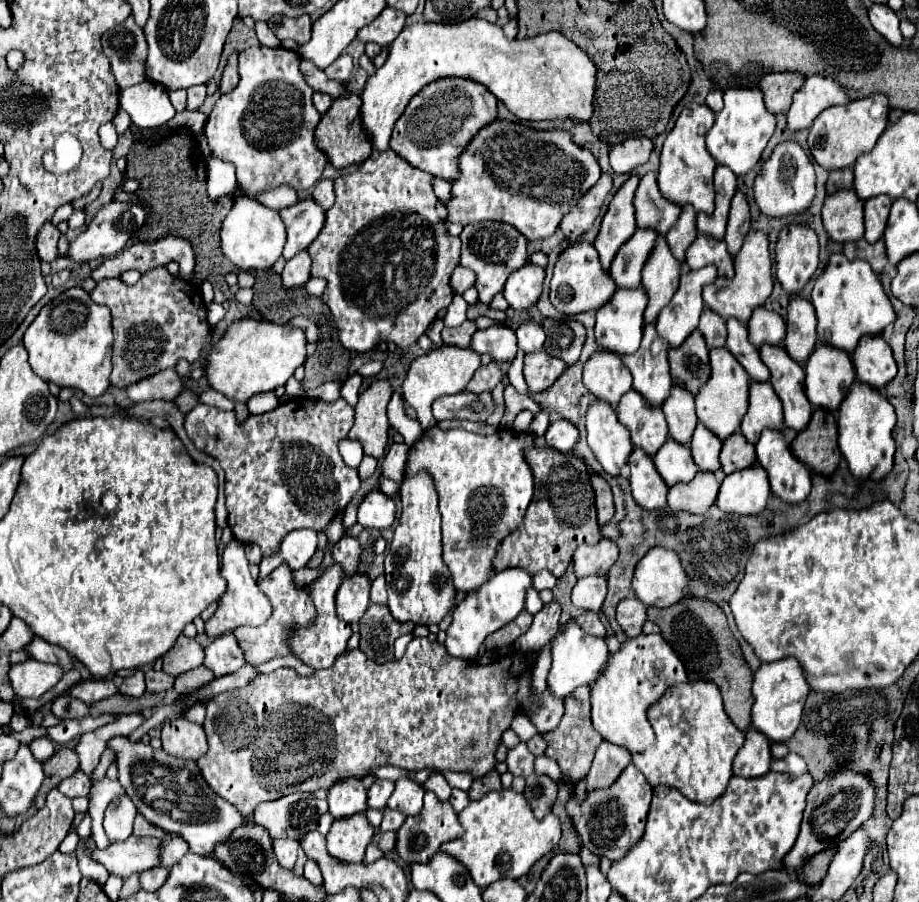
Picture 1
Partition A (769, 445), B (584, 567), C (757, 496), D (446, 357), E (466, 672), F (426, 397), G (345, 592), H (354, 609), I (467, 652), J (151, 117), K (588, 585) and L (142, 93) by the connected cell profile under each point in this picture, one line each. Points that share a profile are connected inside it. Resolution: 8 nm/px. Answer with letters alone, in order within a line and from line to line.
A
B
C
D F
E
G H
I
J L
K

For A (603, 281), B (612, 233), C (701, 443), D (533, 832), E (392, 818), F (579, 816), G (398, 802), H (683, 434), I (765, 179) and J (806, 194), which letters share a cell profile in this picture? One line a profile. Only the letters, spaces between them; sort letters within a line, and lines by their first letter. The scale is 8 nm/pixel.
A
B
C
D
E
F
G
H
I J

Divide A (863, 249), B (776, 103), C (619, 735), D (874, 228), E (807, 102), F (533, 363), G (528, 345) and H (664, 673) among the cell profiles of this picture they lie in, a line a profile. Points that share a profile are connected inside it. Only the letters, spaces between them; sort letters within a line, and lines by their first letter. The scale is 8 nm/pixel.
A
B
C H
D
E
F
G

